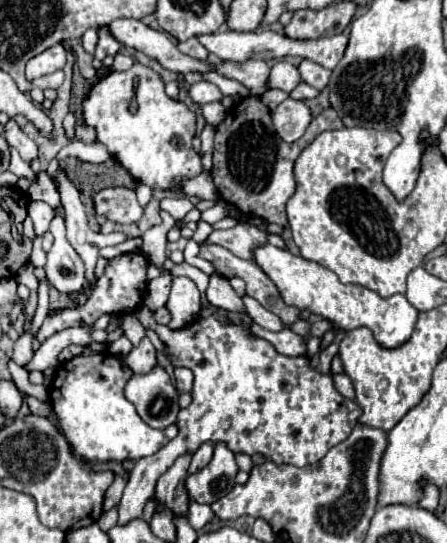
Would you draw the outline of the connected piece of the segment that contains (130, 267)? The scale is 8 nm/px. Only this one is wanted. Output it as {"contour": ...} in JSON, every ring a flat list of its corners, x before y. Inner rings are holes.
{"contour":[[127,252,127,254,119,254,113,260,107,262,103,276,97,280,97,290,93,292,93,298,89,298,89,302,85,306,79,306,77,310,63,310,61,314,55,316,47,316,43,326,37,332,37,340,43,342,49,336,65,330,65,328,73,328,73,326,83,326,83,324,93,324,99,316,103,314,131,314,135,312,141,304,143,304,143,296,147,290,147,258,141,252]]}

